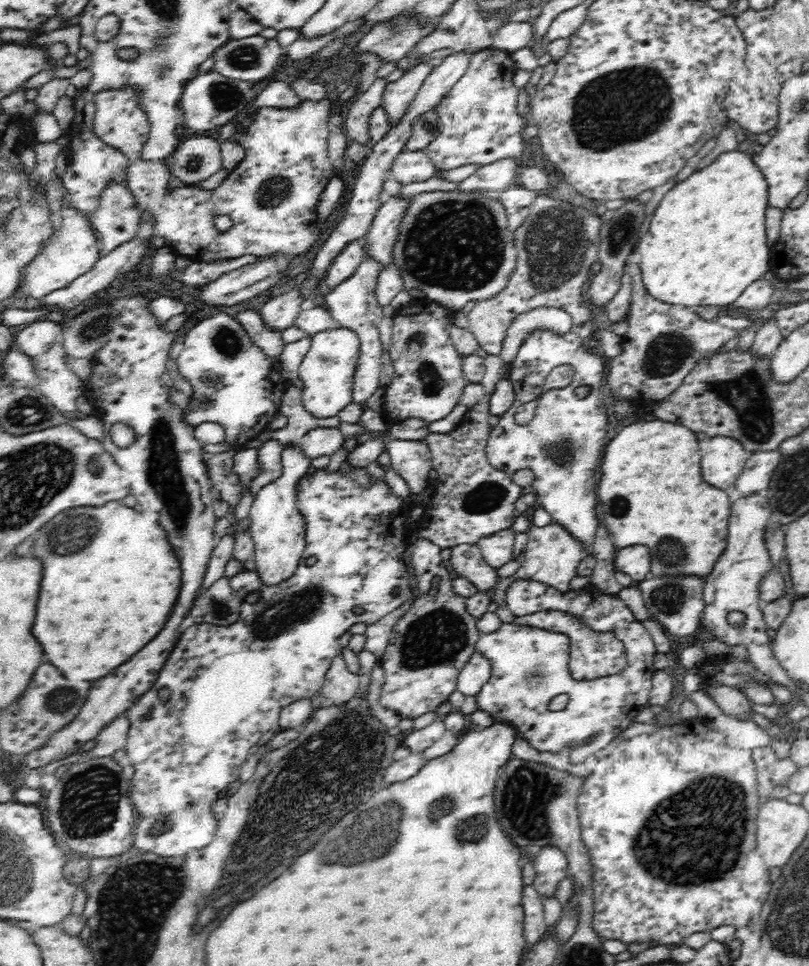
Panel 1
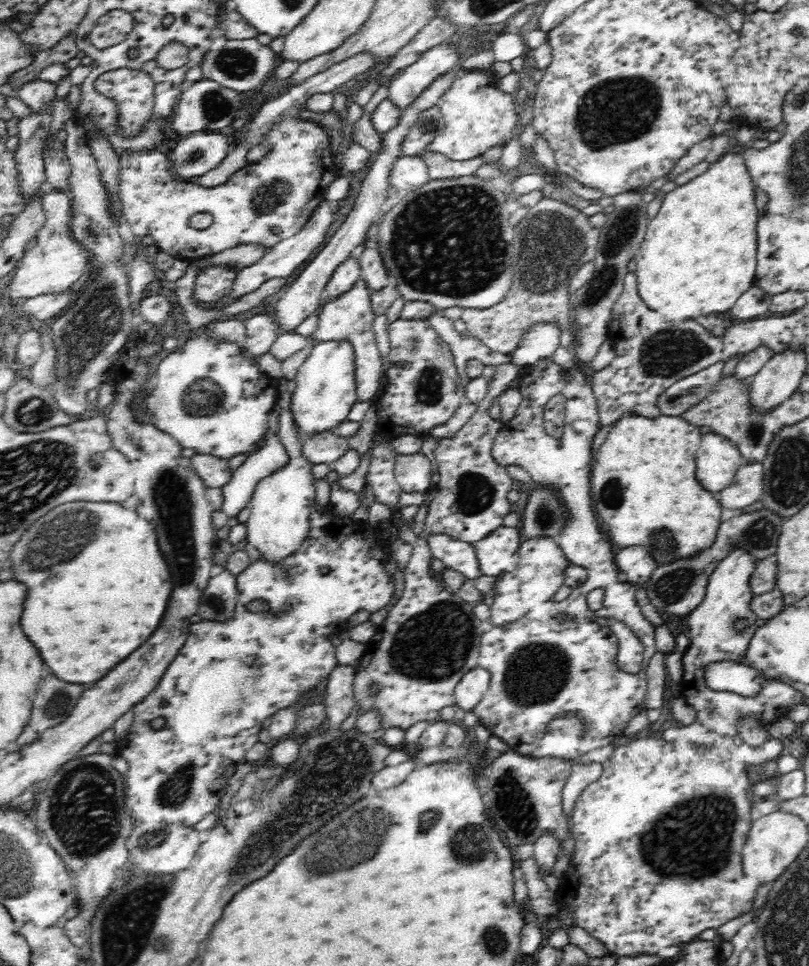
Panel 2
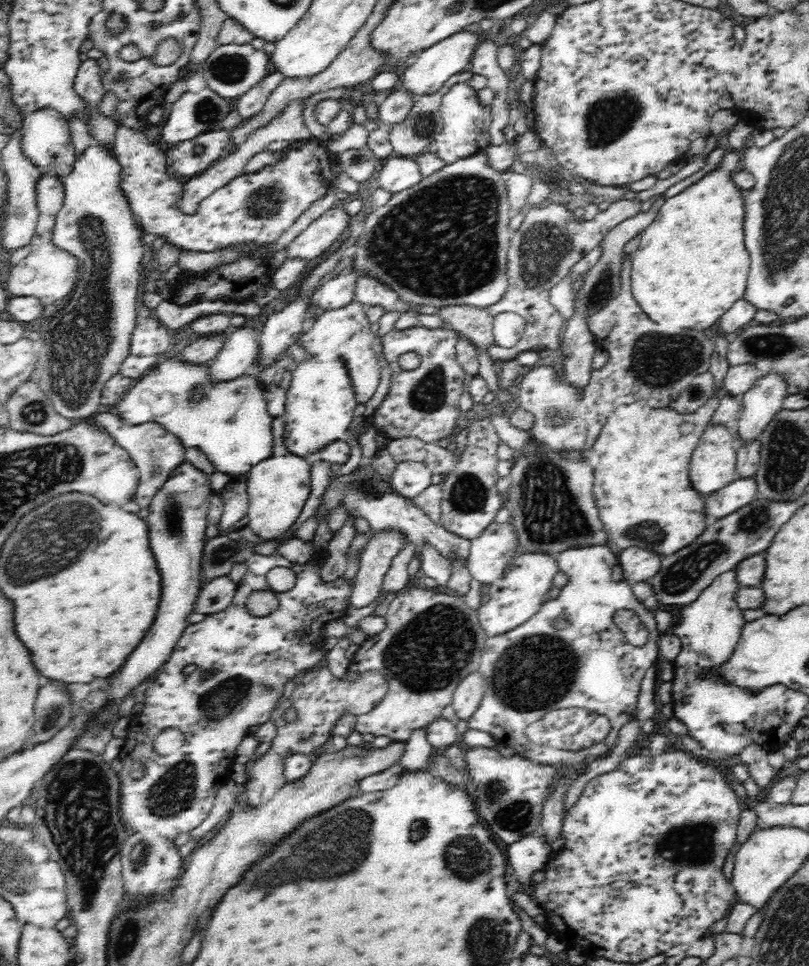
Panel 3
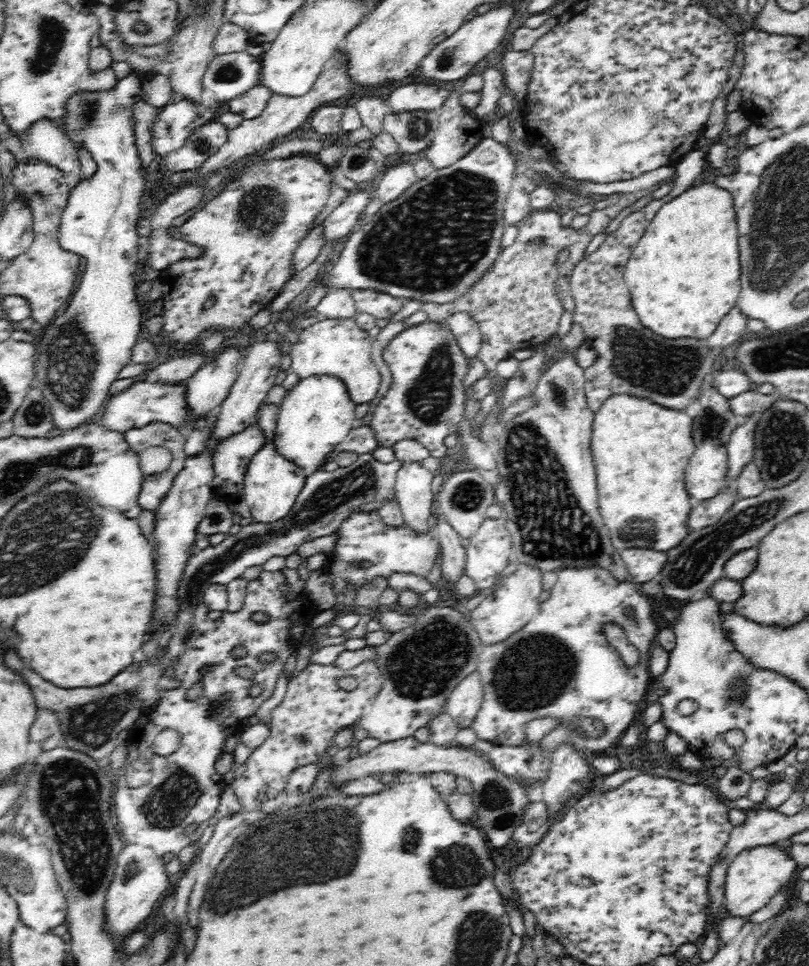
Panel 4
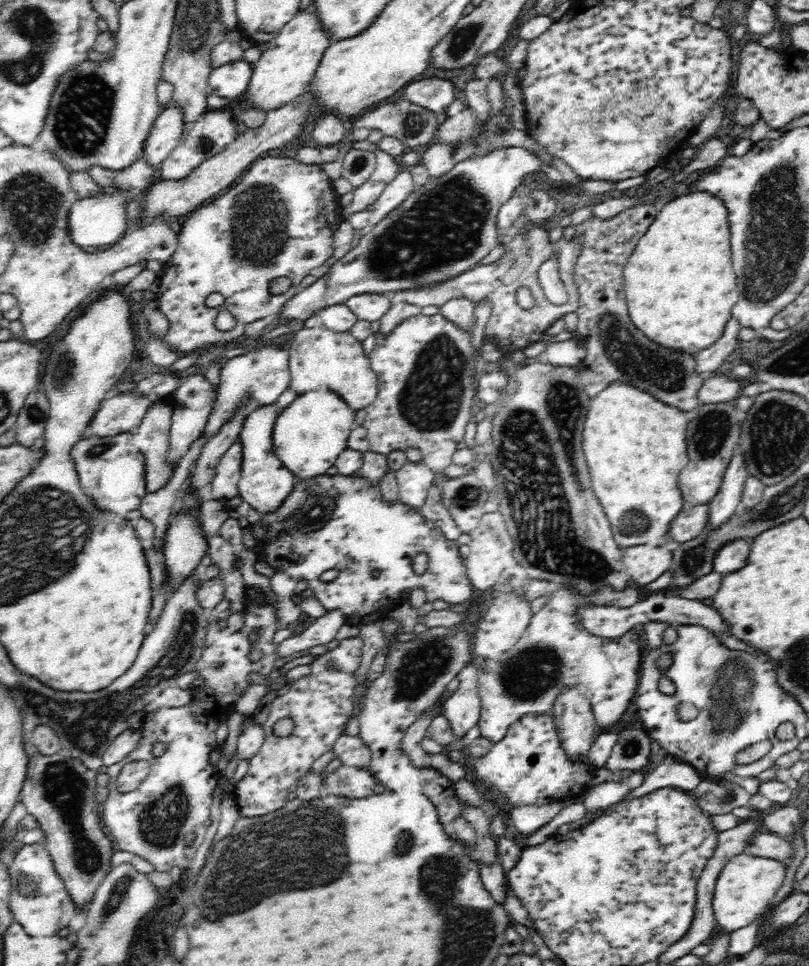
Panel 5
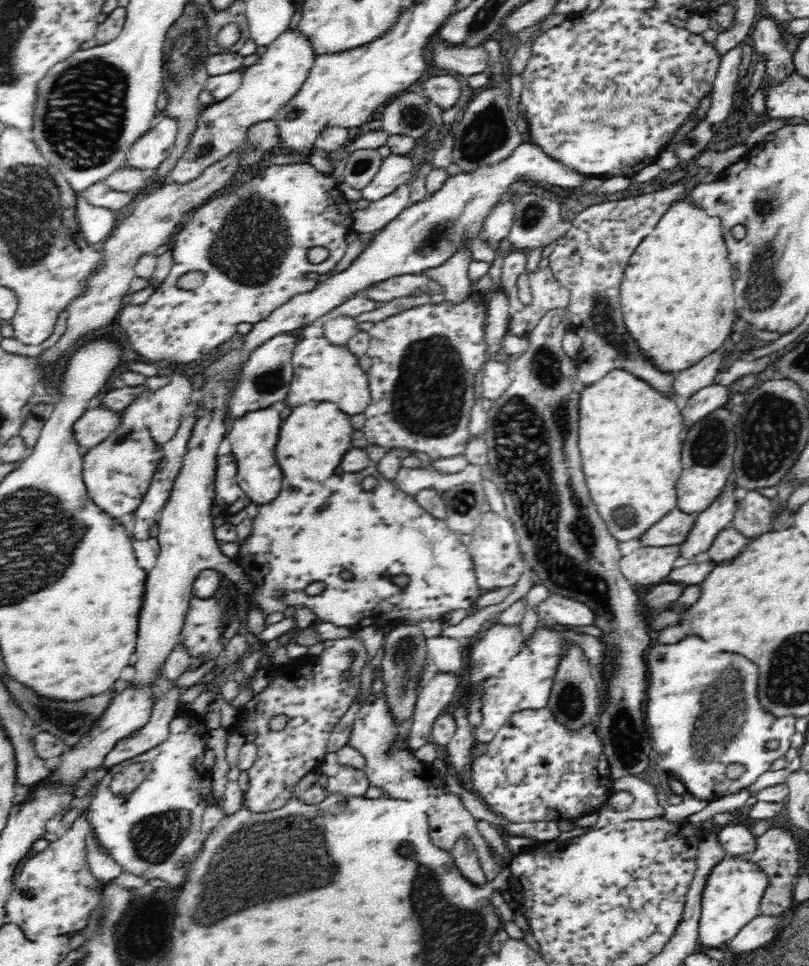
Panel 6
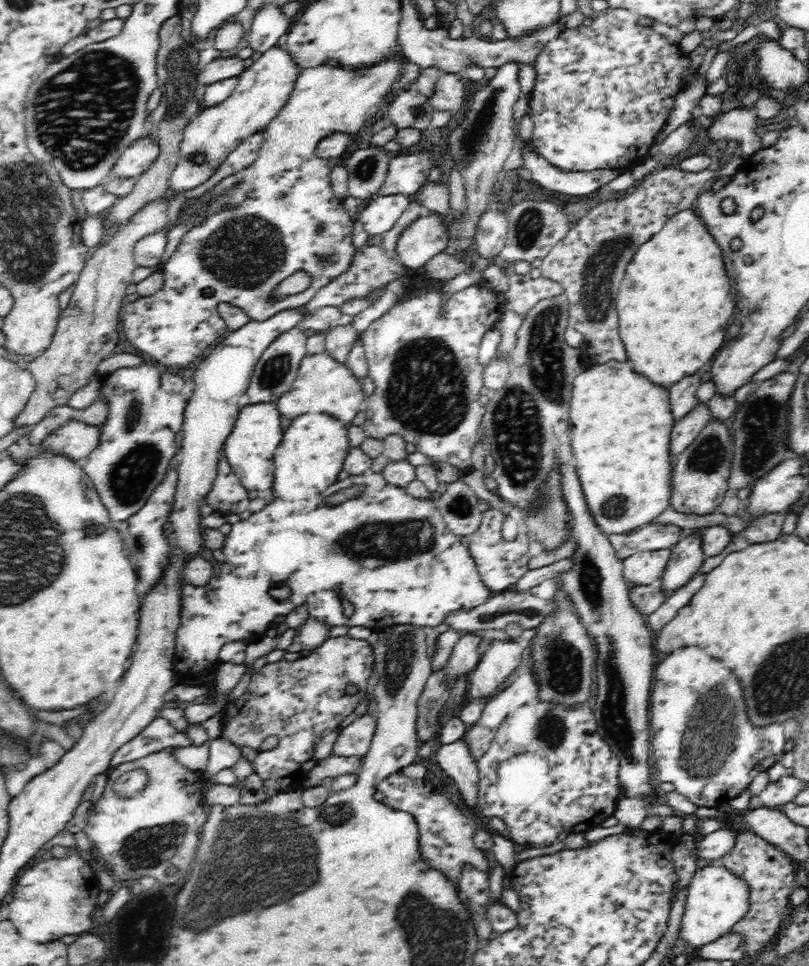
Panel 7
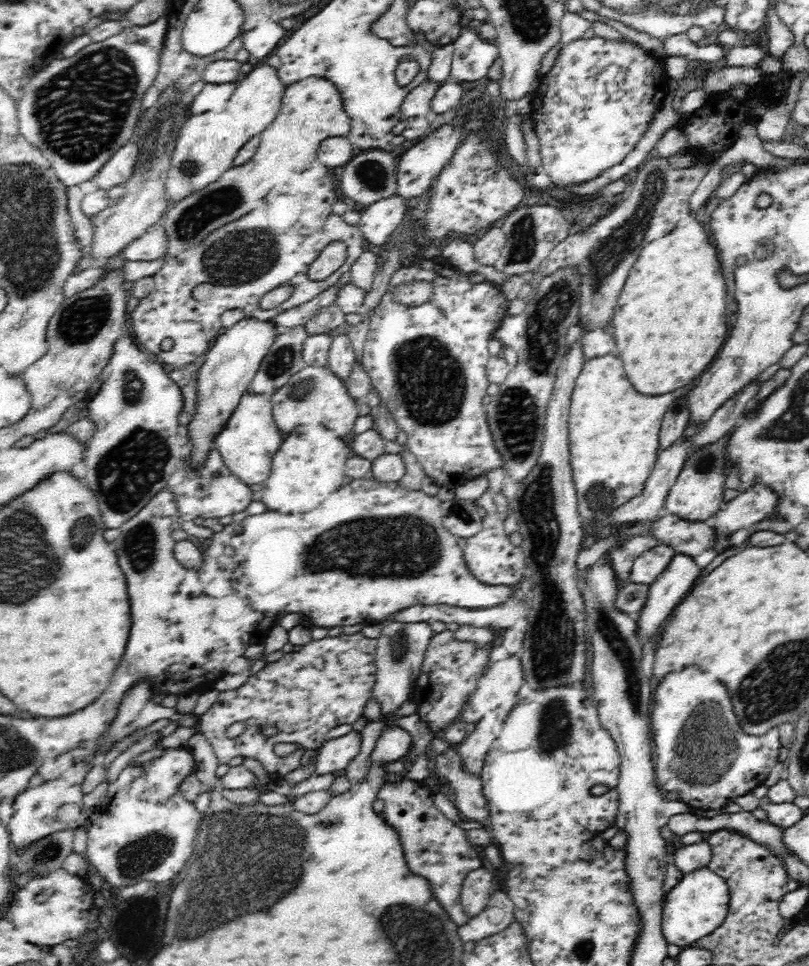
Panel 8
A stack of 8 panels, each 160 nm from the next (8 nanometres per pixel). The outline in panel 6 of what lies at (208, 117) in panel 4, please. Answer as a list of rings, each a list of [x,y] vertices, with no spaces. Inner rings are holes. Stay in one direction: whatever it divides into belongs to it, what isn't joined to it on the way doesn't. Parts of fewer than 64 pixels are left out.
[[[159,117],[152,129],[143,134],[130,148],[124,164],[153,172],[170,156],[178,132],[178,120],[170,117]]]

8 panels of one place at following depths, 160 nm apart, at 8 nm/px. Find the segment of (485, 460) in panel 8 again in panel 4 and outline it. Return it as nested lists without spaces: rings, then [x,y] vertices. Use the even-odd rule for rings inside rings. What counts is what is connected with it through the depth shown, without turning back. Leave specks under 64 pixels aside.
[[[427,320],[407,327],[385,344],[382,356],[392,372],[392,382],[384,398],[380,398],[370,420],[380,446],[391,447],[400,439],[416,439],[426,446],[432,457],[444,459],[448,448],[444,439],[457,432],[457,425],[464,418],[466,388],[463,382],[468,374],[468,360],[453,338],[448,323]]]

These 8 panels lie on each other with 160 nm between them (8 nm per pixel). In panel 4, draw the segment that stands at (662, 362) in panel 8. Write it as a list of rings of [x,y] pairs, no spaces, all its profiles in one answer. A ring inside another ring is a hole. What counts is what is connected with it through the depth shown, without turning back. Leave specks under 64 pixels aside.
[[[712,182],[690,187],[661,206],[636,242],[624,280],[640,321],[658,332],[658,336],[670,339],[680,336],[708,338],[716,330],[720,319],[736,306],[736,298],[740,296],[740,268],[734,197],[730,191]]]

